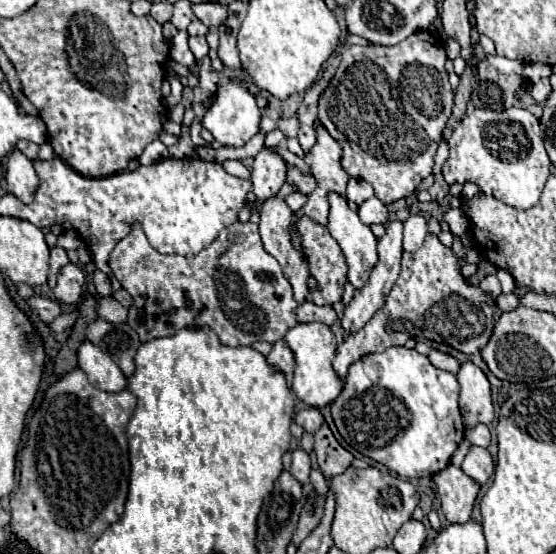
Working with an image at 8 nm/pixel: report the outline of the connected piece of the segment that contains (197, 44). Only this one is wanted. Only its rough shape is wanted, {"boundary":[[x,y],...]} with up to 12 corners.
{"boundary":[[189,37],[191,53],[201,61],[209,51],[205,37]]}

